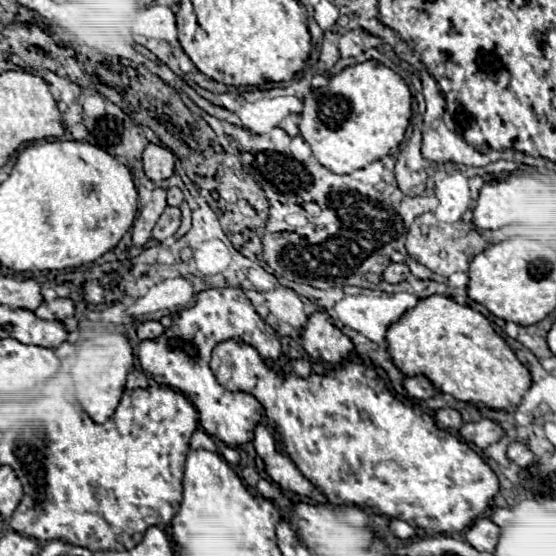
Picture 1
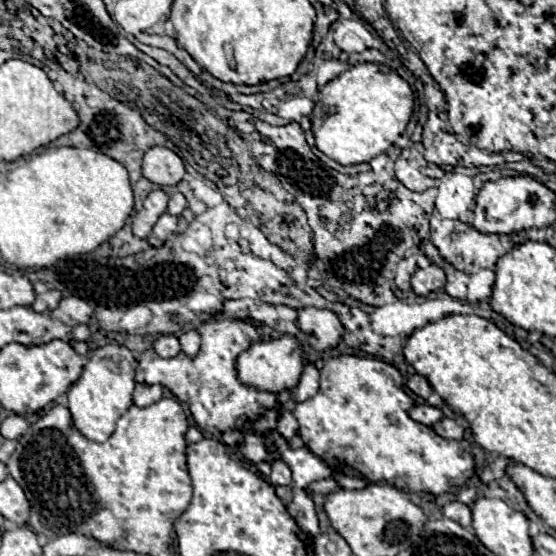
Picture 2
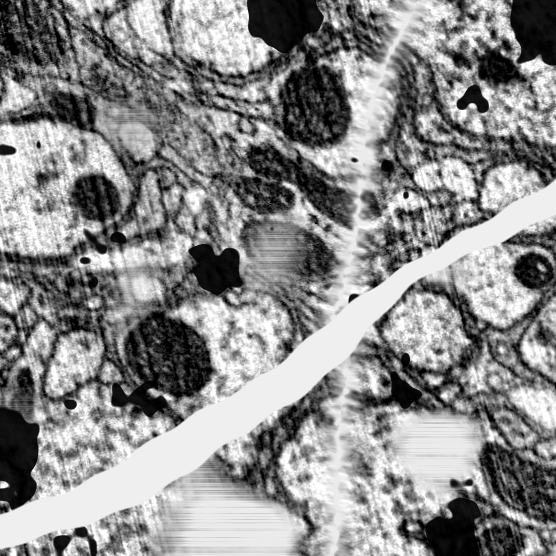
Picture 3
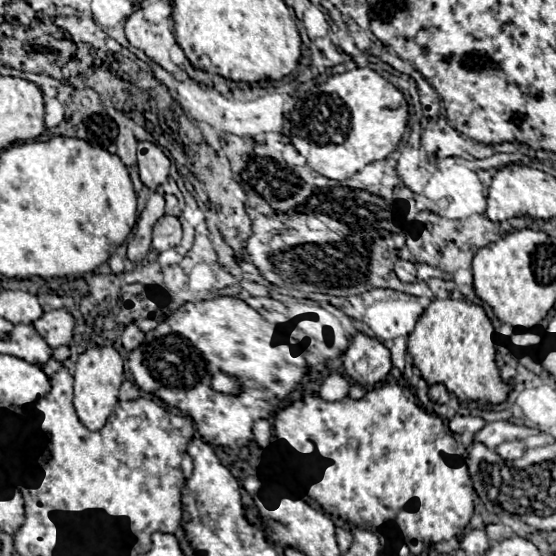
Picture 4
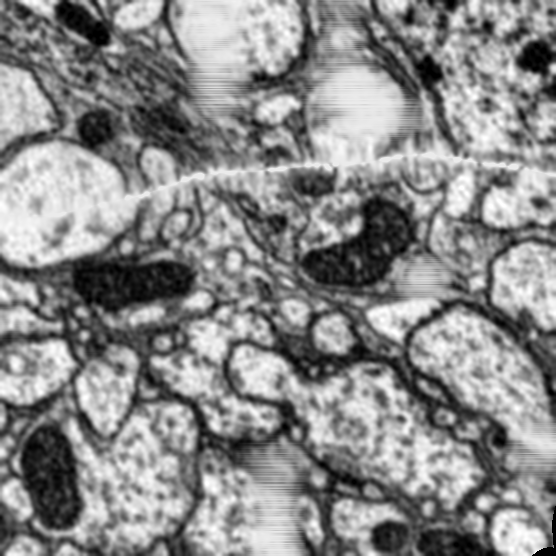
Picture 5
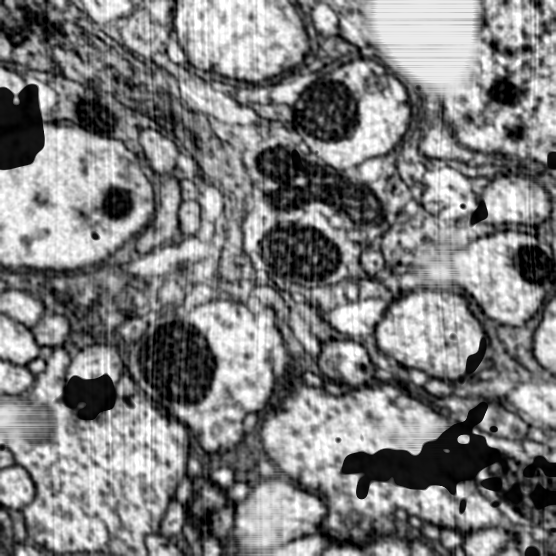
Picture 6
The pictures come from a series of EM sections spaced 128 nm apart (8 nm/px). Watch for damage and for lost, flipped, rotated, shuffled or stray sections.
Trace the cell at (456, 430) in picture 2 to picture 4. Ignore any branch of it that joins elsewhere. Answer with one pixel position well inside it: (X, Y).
(494, 435)

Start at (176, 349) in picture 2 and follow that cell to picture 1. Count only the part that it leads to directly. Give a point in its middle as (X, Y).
(150, 329)

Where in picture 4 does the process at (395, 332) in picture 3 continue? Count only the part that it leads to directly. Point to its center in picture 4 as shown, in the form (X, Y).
(451, 342)

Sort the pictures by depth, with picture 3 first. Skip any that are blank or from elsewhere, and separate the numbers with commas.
3, 6, 4, 1, 5, 2

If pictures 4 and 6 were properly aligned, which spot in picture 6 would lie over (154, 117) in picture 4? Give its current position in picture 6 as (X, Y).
(159, 110)

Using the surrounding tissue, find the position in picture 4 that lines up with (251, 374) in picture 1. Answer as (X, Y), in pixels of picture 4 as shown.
(261, 386)

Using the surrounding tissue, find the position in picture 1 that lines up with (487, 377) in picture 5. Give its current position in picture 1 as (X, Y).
(476, 372)

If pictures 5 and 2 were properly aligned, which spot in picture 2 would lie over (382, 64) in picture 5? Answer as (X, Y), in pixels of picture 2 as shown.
(388, 64)

